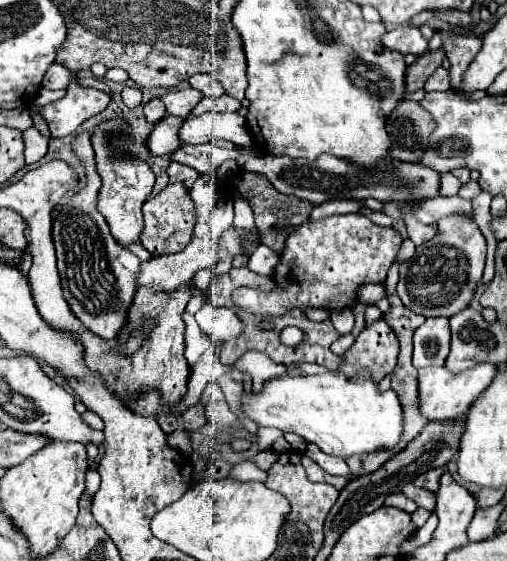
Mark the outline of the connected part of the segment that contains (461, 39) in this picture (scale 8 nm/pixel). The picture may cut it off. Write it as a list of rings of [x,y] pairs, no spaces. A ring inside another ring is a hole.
[[[450,35],[444,39],[444,45],[448,61],[450,61],[450,77],[452,77],[452,89],[460,87],[462,73],[470,65],[470,61],[476,57],[476,53],[482,47],[482,41],[478,37],[468,35]]]

